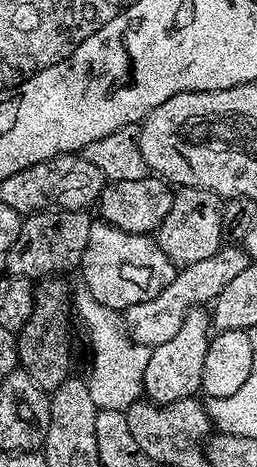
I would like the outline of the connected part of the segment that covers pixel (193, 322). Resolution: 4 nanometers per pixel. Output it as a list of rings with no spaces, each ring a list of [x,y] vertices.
[[[204,306],[190,309],[174,338],[152,349],[150,362],[146,362],[143,395],[158,405],[195,397],[201,391],[202,366],[206,366],[206,350],[212,331],[209,309]]]

